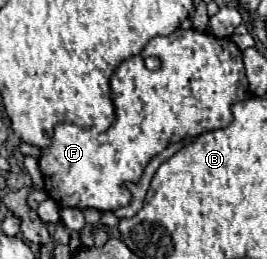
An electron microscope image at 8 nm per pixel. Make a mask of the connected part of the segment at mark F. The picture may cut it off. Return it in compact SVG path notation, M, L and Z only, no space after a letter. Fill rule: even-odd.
M175 30L169 36L155 36L145 44L141 54L123 60L109 82L111 102L115 106L115 122L107 132L95 134L87 128L79 128L75 124L57 124L51 144L41 148L39 170L45 180L47 194L61 208L95 208L99 212L117 210L121 206L131 204L133 194L123 188L123 182L139 182L145 166L153 156L165 150L173 142L181 142L187 136L201 134L203 130L223 128L231 122L231 106L243 98L249 98L249 84L243 68L243 54L229 38L217 38L197 30ZM147 56L155 56L161 60L159 70L147 70L143 60Z

